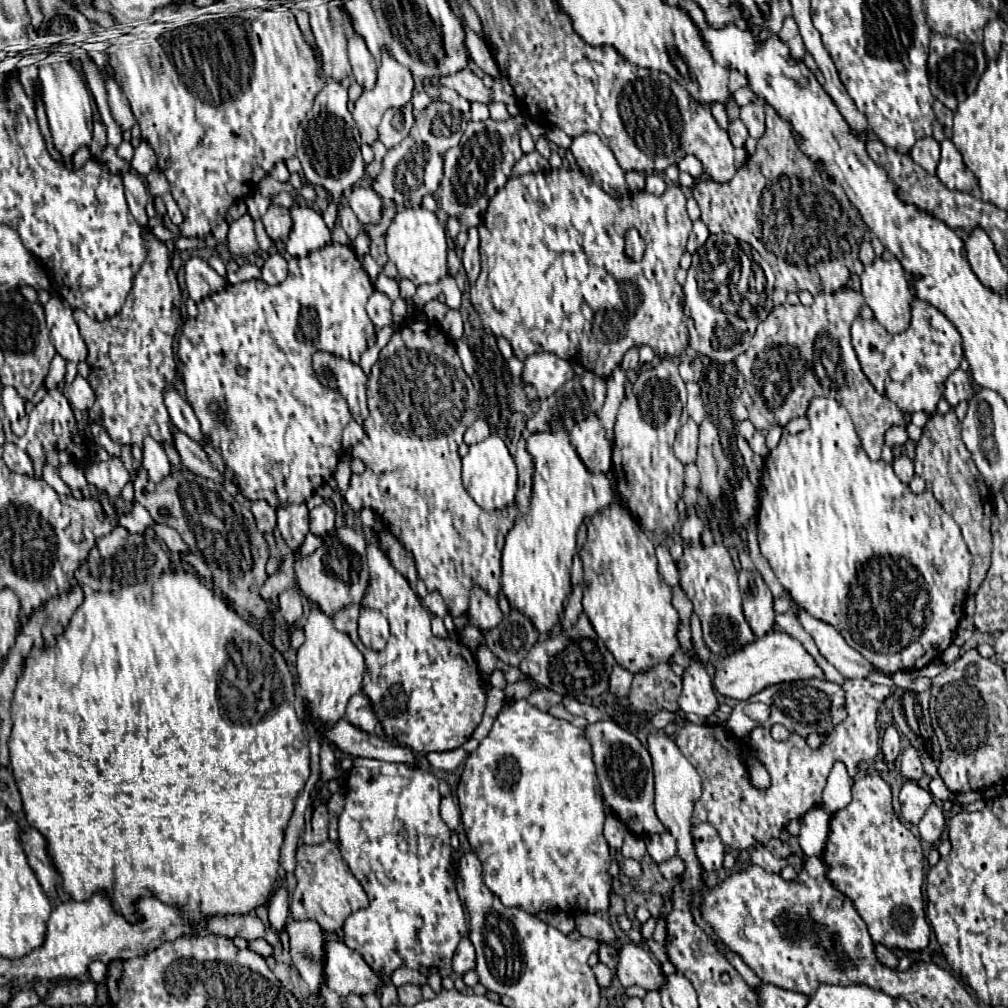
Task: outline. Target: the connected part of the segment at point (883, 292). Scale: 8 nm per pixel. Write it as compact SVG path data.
M877 257L871 265L865 265L861 273L861 287L863 287L863 297L865 303L871 307L875 319L889 331L889 333L901 333L907 329L909 321L909 303L913 301L913 293L907 283L907 275L897 259L881 259Z

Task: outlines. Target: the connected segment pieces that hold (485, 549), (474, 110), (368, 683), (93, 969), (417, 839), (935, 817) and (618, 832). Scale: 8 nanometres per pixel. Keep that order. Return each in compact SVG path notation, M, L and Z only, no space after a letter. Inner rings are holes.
M417 319L413 323L409 323L407 327L401 327L399 331L395 331L395 335L391 335L391 341L381 349L379 353L379 361L373 365L371 369L371 375L369 375L369 381L367 381L367 403L369 403L369 417L363 421L363 431L365 431L365 437L355 443L347 453L351 457L359 457L363 463L365 463L365 471L360 475L352 474L350 479L349 488L345 493L345 499L347 503L359 511L363 507L371 507L377 515L383 517L383 521L389 525L391 533L399 539L399 543L413 553L415 557L415 567L417 567L417 573L419 577L425 581L427 585L427 591L439 591L447 609L449 609L449 615L453 617L461 617L463 613L467 613L469 609L469 593L475 585L479 585L485 593L489 593L491 597L499 597L499 591L501 591L501 551L503 551L503 543L505 543L505 535L509 533L509 529L513 527L513 521L517 517L517 507L509 505L509 507L503 507L501 511L493 511L493 513L487 513L485 509L481 509L471 497L469 493L465 491L463 483L461 483L461 457L457 453L457 447L459 447L459 441L463 439L463 433L465 429L477 419L479 415L479 407L477 407L477 391L471 383L471 379L465 375L463 367L461 367L461 361L459 361L459 355L455 351L455 345L445 337L445 333L441 331L439 325L435 325L433 321L429 319Z
M473 102L470 108L470 118L472 121L485 121L489 118L489 107L482 103Z
M367 545L367 565L369 583L361 603L351 603L331 615L335 629L351 637L359 651L365 653L367 663L363 677L365 695L357 693L349 699L345 719L355 727L373 733L377 715L385 735L389 739L397 739L399 745L415 749L415 753L449 751L461 747L479 725L485 707L485 691L473 655L467 649L463 655L463 645L457 639L439 639L431 633L429 611L421 605L407 579L391 565L385 551L375 545ZM361 607L381 611L391 625L389 643L379 653L365 649L357 637L359 617L351 615L359 615Z
M93 961L88 968L91 979L96 983L100 984L105 982L107 974L107 964L102 961Z
M353 759L347 775L347 801L339 815L339 849L355 879L369 897L365 911L351 913L343 925L343 943L357 951L365 963L381 977L391 977L395 969L409 967L427 975L429 967L437 967L441 975L451 975L451 959L459 941L469 935L461 899L447 867L451 859L449 827L439 813L439 781L419 769L407 769L403 763L387 763L377 759Z
M931 805L917 827L919 827L919 835L921 835L923 841L929 841L929 843L939 841L943 829L945 829L943 811L937 805Z
M607 817L607 821L605 821L605 839L607 839L609 847L613 847L617 851L623 845L623 827L615 817Z

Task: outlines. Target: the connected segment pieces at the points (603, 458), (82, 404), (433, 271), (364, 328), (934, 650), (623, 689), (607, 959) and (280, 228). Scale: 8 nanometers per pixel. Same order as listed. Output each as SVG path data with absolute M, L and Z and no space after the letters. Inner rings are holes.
M591 415L571 429L571 443L575 445L581 461L595 473L611 469L611 439L597 415Z
M77 375L75 381L71 383L71 387L67 389L67 399L69 399L73 411L85 413L85 411L93 405L95 393L93 393L93 389L89 387L89 383L87 383L81 375Z
M405 209L395 215L387 229L387 255L397 265L399 275L413 281L415 285L437 283L449 275L447 271L447 239L445 227L437 215L427 209Z
M329 243L325 247L321 247L319 251L309 253L307 257L295 257L289 261L289 275L283 283L279 285L267 285L261 279L251 279L245 283L237 283L237 285L227 285L225 291L211 295L207 301L201 301L199 307L199 317L197 319L187 319L183 325L183 339L179 337L179 361L181 361L181 373L183 373L183 383L185 383L185 391L187 391L187 401L191 403L195 415L201 421L201 431L205 435L205 439L209 437L209 449L207 455L211 457L211 461L215 461L215 467L219 471L225 471L227 477L231 477L231 481L235 481L235 485L239 487L239 491L247 497L247 499L265 499L271 507L279 507L279 505L287 505L287 503L305 503L317 487L321 487L325 481L329 481L333 477L333 471L339 463L341 457L341 431L343 427L351 421L349 417L349 409L347 403L343 401L343 397L339 397L339 393L331 391L331 389L323 389L323 385L319 385L319 381L315 381L315 375L311 371L311 353L315 351L333 351L337 355L341 355L343 359L349 359L353 363L359 363L361 353L367 349L367 341L375 335L375 327L371 323L371 319L365 313L365 303L369 299L369 295L375 291L375 287L371 285L371 279L367 275L367 271L363 269L359 257L355 255L355 251L349 245L339 245L339 243ZM303 307L307 311L307 317L317 317L317 325L319 329L311 329L311 327L303 327ZM217 359L225 361L225 365L245 365L249 369L247 377L239 377L235 383L223 383L221 373L217 369ZM219 451L221 451L221 459L223 459L223 467L219 465Z
M815 397L807 409L807 419L810 423L809 429L795 435L783 433L779 444L770 452L765 462L766 471L767 469L771 471L771 467L775 465L777 473L795 475L795 477L761 477L761 485L759 485L759 503L761 505L759 505L759 515L757 515L757 538L759 547L761 547L761 555L769 561L773 573L777 575L781 585L789 591L793 601L797 605L801 605L803 609L807 609L813 617L833 625L843 635L843 639L873 665L873 669L881 669L891 675L897 671L923 669L933 659L941 657L941 653L951 645L953 633L955 633L959 619L963 615L963 605L967 599L971 555L969 555L967 545L963 543L959 525L943 511L943 507L937 503L933 493L923 491L923 493L915 495L909 489L909 485L899 481L899 477L895 475L895 471L889 463L885 463L881 459L871 461L867 457L867 453L857 445L859 443L857 431L855 431L855 425L853 425L847 409L843 409L843 405L839 405L835 399Z
M615 665L613 673L611 673L611 679L609 679L611 693L617 695L617 697L625 697L629 693L629 687L631 687L631 677L633 677L633 673L629 673L621 665Z
M601 943L597 955L599 955L601 963L605 963L611 971L615 971L615 965L617 965L617 949L615 947L611 947L607 943Z
M269 207L267 213L261 217L267 235L273 241L281 241L289 231L291 231L291 217L289 217L289 209L283 207Z

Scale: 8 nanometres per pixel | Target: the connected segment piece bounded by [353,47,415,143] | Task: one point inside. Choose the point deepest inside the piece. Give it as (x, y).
(395, 86)

